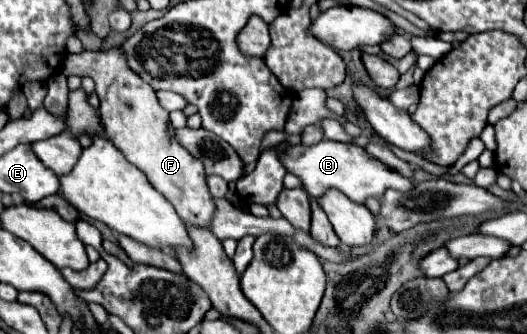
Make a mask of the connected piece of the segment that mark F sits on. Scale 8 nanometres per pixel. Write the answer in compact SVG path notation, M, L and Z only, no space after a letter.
M120 48L66 54L60 72L64 76L90 76L96 82L106 138L128 162L136 164L136 168L146 174L148 182L176 208L186 226L208 228L208 220L212 220L212 196L206 186L204 166L176 140L176 128L170 124L170 114L160 106L152 86L144 84L144 80L124 64Z

